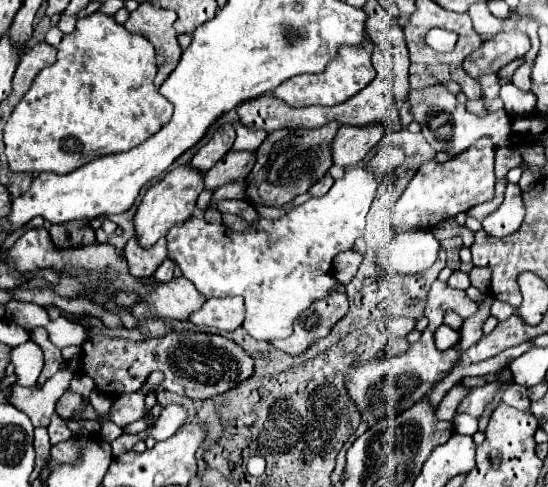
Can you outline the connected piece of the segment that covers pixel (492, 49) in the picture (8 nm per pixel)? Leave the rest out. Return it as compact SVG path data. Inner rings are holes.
M509 30L497 34L493 40L483 42L479 50L475 50L471 56L467 56L463 68L469 76L481 78L483 74L499 72L501 66L523 58L531 48L529 36L521 30Z

